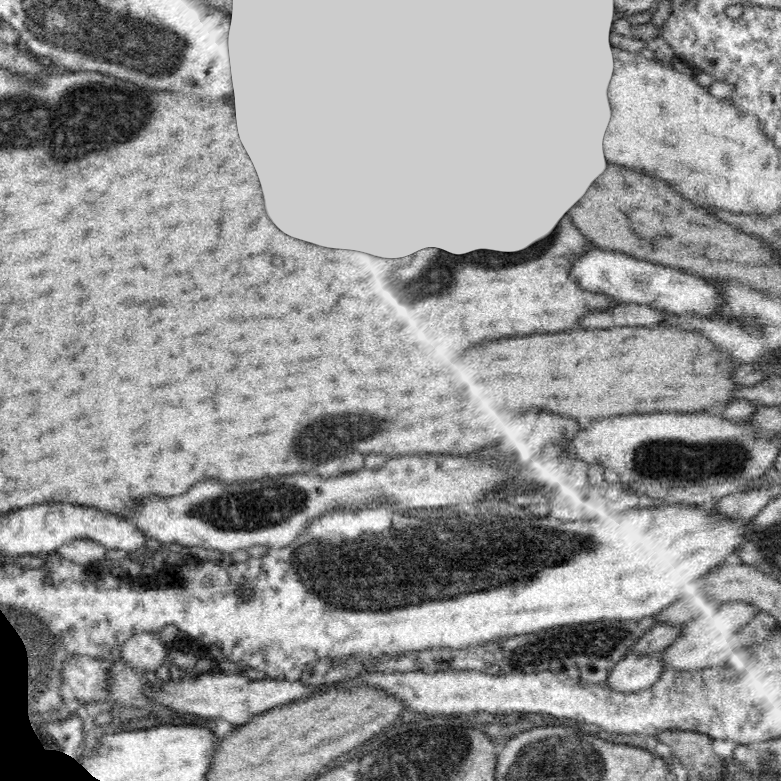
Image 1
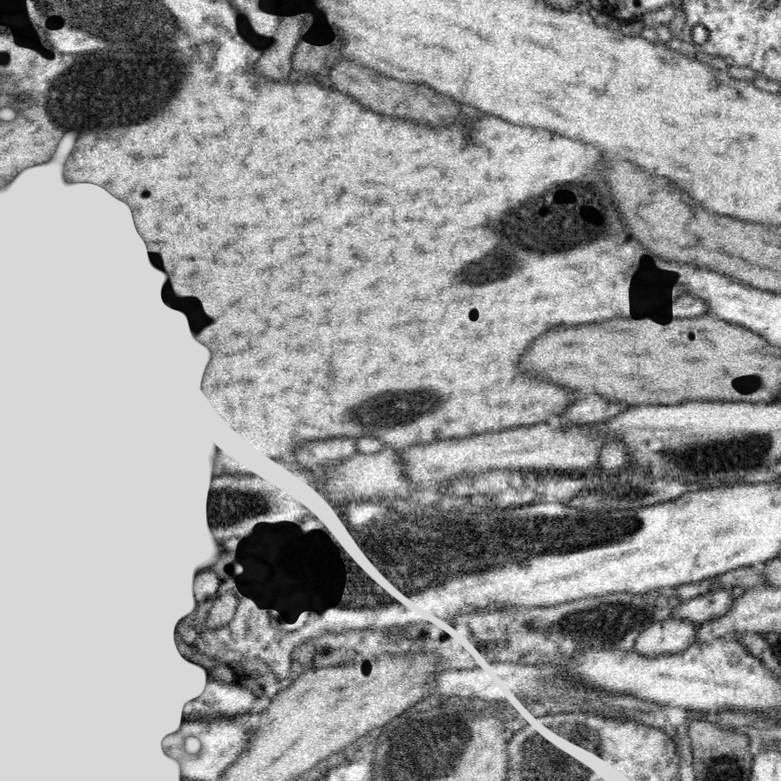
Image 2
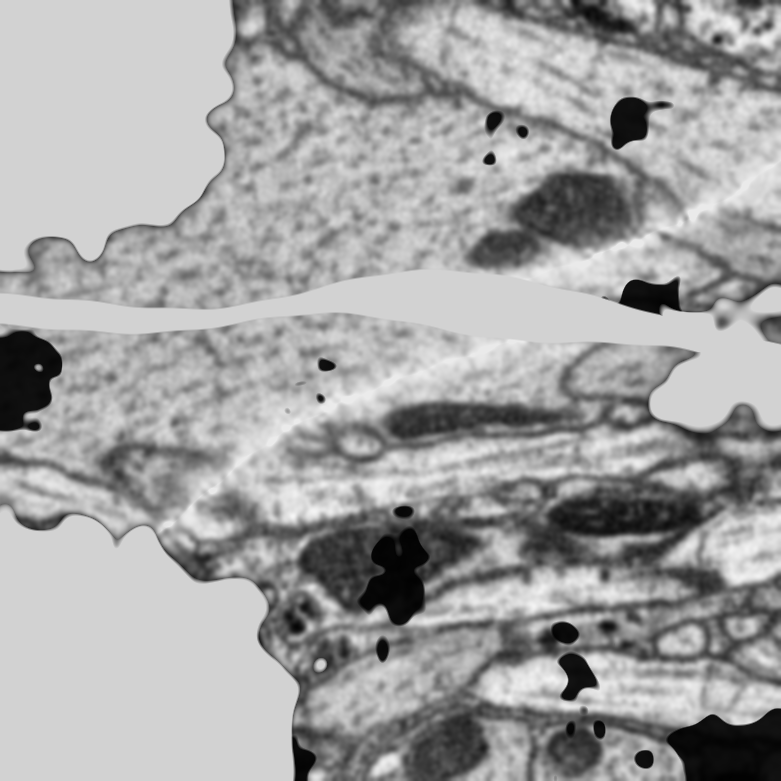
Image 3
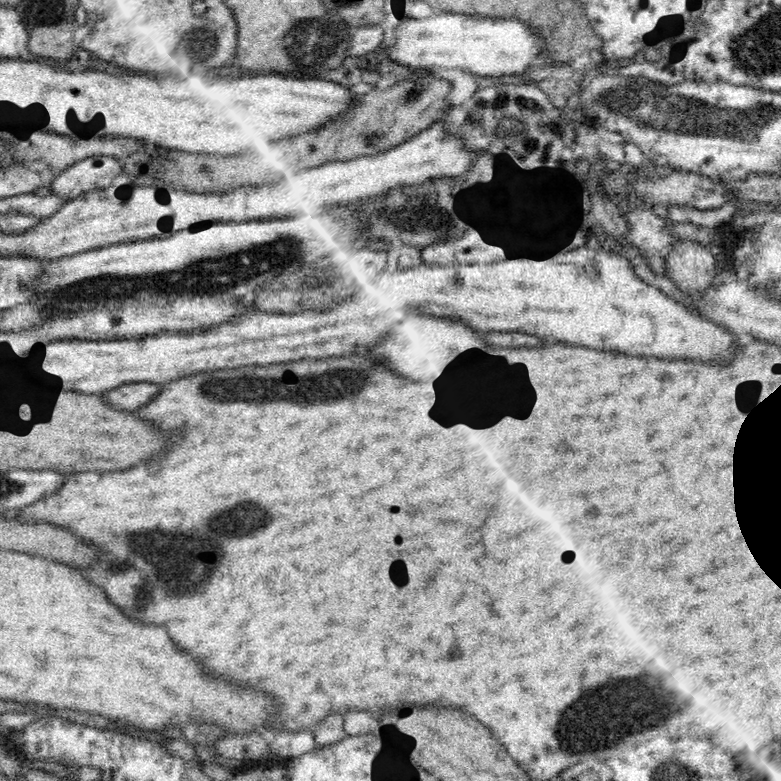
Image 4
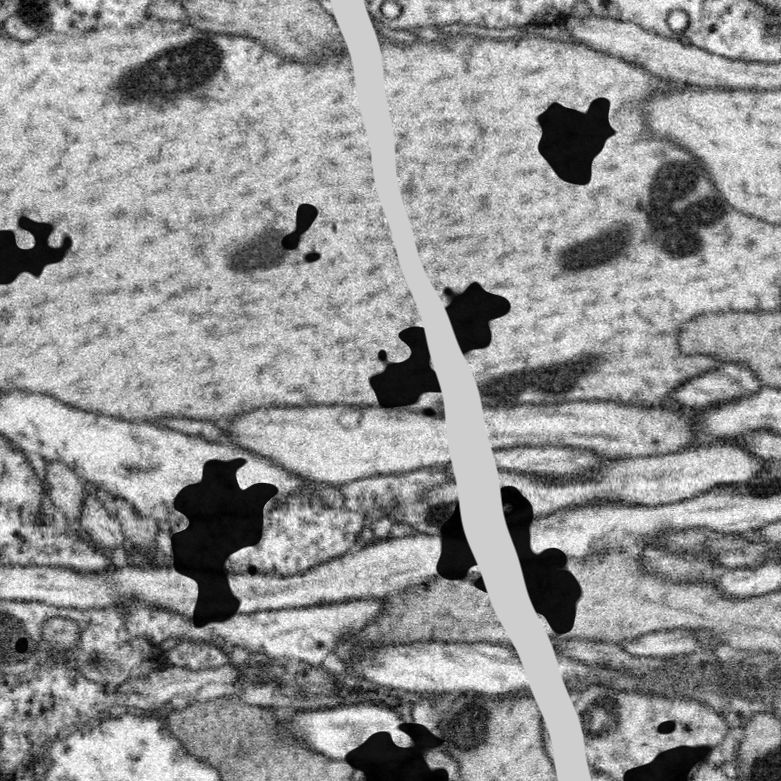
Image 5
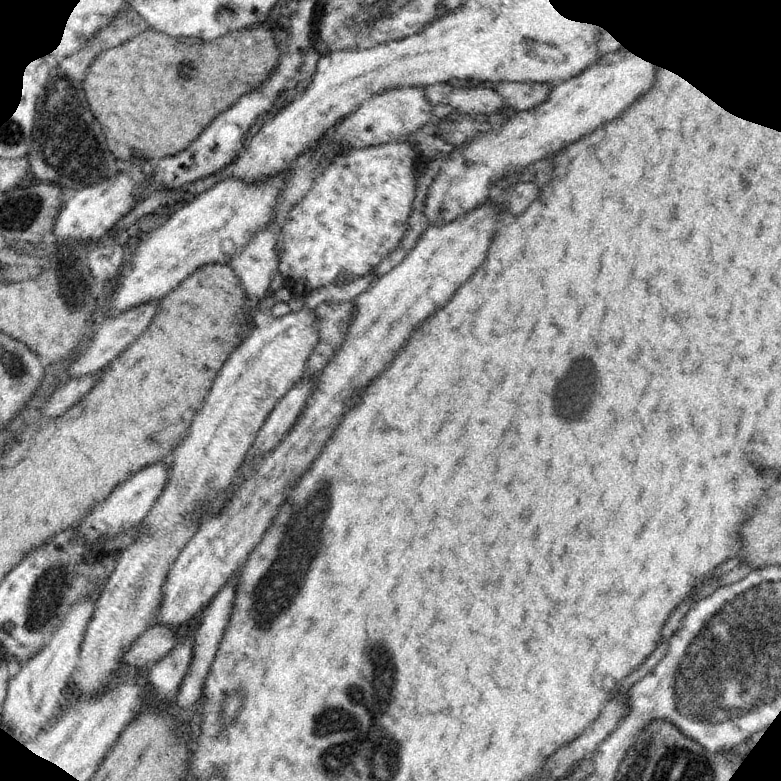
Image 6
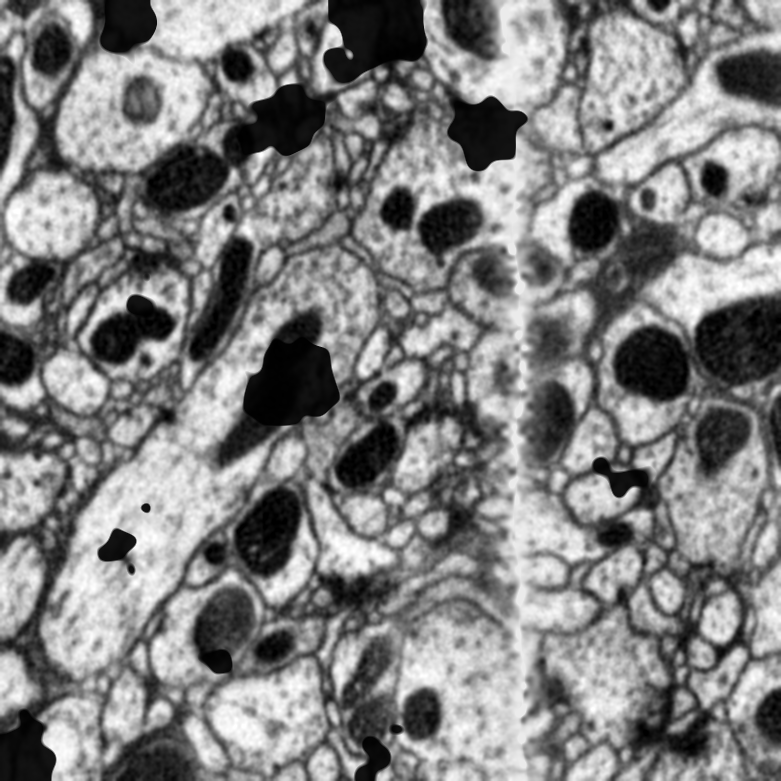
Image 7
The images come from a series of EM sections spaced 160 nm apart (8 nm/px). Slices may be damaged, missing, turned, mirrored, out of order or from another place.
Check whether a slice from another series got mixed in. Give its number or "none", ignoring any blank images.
7

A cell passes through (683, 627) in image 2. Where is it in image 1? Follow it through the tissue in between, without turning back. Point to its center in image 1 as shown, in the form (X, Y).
(634, 673)

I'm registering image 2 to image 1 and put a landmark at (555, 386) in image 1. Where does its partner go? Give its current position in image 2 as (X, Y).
(571, 381)

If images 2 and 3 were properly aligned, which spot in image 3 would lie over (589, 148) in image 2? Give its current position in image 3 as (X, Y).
(573, 146)

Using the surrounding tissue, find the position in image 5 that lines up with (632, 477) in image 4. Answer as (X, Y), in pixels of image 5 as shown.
(131, 301)

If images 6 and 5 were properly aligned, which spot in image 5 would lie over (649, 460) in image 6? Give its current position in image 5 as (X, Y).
(277, 146)

